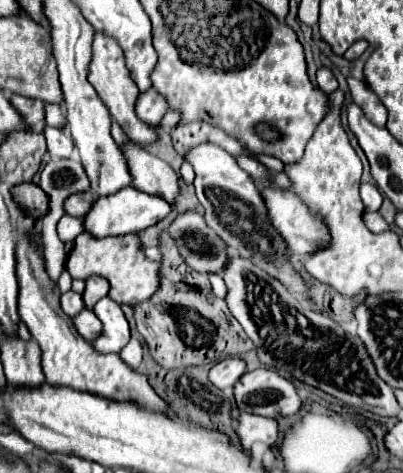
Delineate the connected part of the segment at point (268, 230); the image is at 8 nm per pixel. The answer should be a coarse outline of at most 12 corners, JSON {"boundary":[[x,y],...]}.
{"boundary":[[212,142],[184,160],[206,224],[302,300],[262,194]]}

